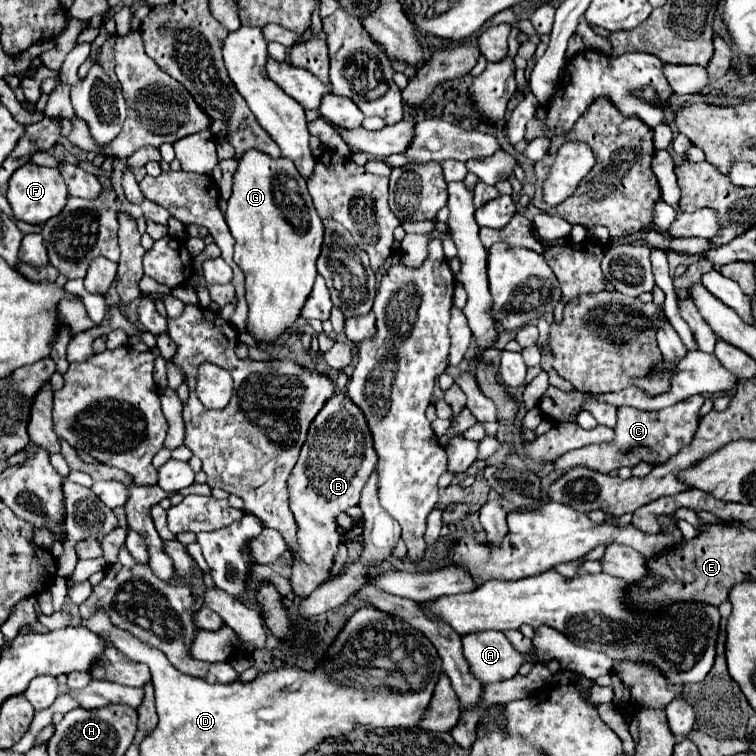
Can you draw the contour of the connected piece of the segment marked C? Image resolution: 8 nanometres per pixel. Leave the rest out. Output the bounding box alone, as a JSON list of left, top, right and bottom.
[553,395,703,473]

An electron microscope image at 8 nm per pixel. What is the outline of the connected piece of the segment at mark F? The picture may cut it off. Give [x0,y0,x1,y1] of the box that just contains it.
[7,163,69,225]

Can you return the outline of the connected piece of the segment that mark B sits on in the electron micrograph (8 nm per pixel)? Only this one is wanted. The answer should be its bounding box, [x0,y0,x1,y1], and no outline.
[289,391,377,597]

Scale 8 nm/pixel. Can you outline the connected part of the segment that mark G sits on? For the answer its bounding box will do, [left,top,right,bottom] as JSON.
[225,149,325,343]

